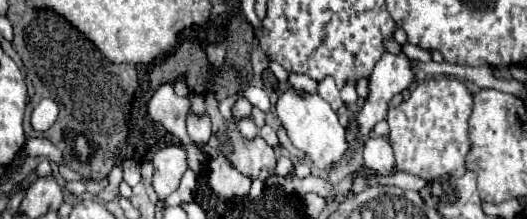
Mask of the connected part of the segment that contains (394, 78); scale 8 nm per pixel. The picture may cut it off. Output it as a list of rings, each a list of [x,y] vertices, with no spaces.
[[[383,54],[381,60],[375,64],[375,70],[369,78],[369,94],[363,102],[363,106],[355,112],[355,116],[347,122],[347,130],[355,132],[355,140],[359,144],[365,144],[365,140],[369,138],[373,126],[381,120],[387,118],[387,110],[389,110],[389,102],[397,92],[403,92],[405,88],[409,88],[413,84],[413,72],[411,72],[411,60],[405,54],[393,56],[393,54]]]

